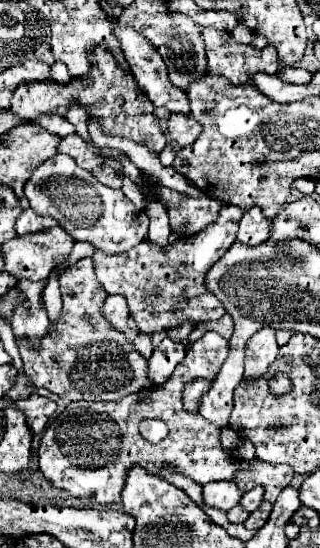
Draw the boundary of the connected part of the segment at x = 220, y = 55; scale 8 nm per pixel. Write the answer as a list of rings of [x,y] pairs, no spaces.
[[[204,28],[204,44],[208,56],[208,74],[226,76],[234,84],[248,82],[256,72],[278,72],[278,52],[274,46],[256,50],[250,44],[234,42],[232,34],[224,30]]]

